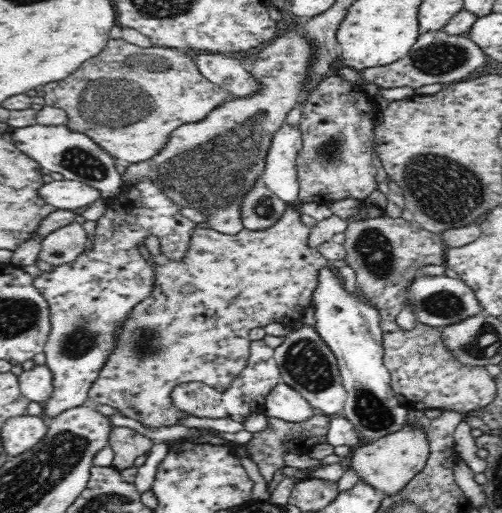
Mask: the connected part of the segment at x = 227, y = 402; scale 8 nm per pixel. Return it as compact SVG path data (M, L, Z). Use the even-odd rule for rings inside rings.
M261 340L250 342L250 354L245 368L238 374L231 387L219 392L203 383L182 383L170 393L171 403L176 409L197 418L230 418L244 423L252 414L265 414L265 397L282 382L274 359L274 348Z

